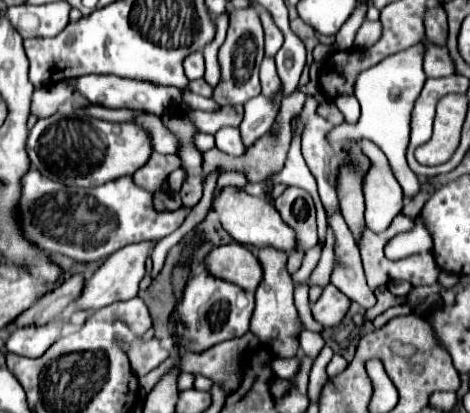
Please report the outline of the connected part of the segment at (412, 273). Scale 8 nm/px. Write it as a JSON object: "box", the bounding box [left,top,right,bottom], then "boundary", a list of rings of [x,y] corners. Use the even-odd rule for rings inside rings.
{"box":[360,213,440,291],"boundary":[[[398,213],[394,217],[394,221],[390,223],[390,227],[382,233],[374,233],[370,231],[366,225],[362,229],[362,235],[360,235],[360,249],[362,249],[362,263],[364,263],[364,273],[366,273],[366,279],[368,279],[368,287],[374,291],[378,287],[386,287],[388,283],[392,281],[408,281],[412,283],[414,287],[416,285],[434,285],[438,281],[438,273],[440,273],[440,267],[434,263],[434,257],[430,253],[426,255],[414,255],[414,257],[408,257],[408,259],[400,259],[400,261],[390,261],[386,259],[384,255],[384,245],[398,233],[402,231],[408,231],[412,229],[414,223],[410,217],[406,217],[404,213]]]}

